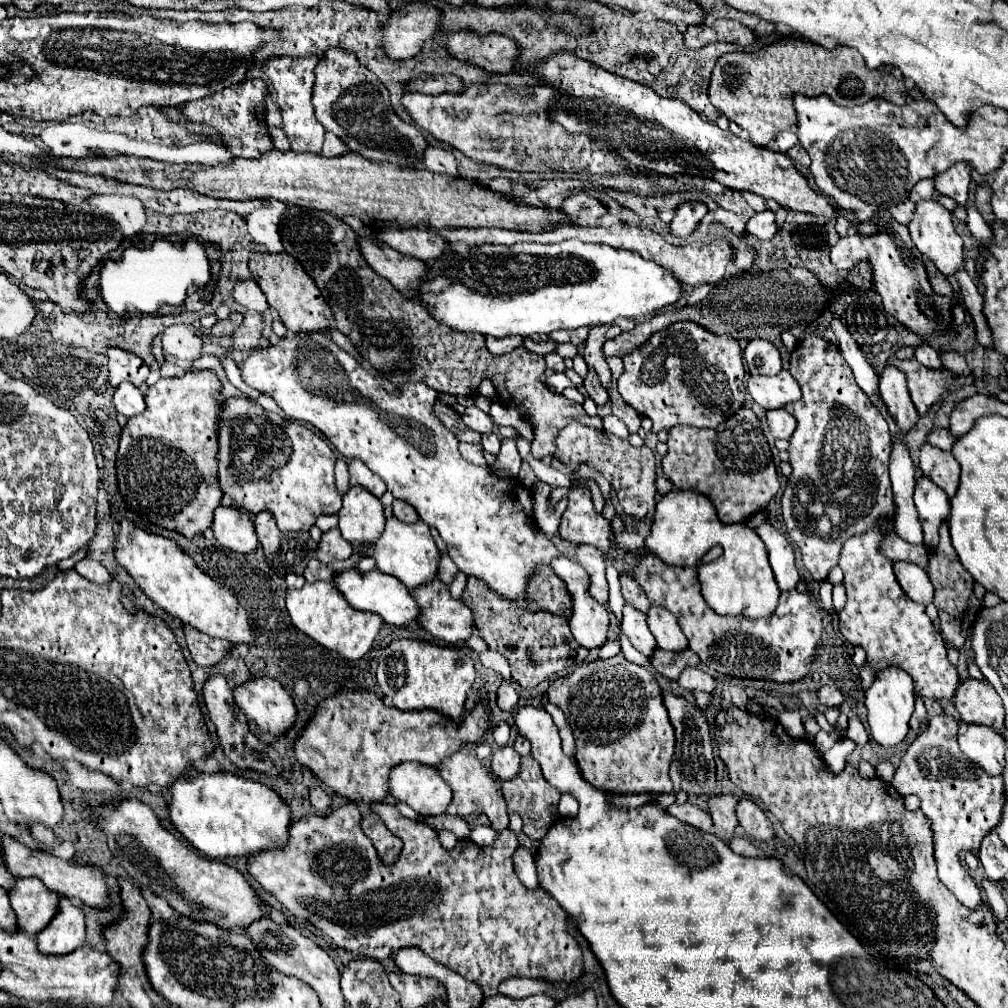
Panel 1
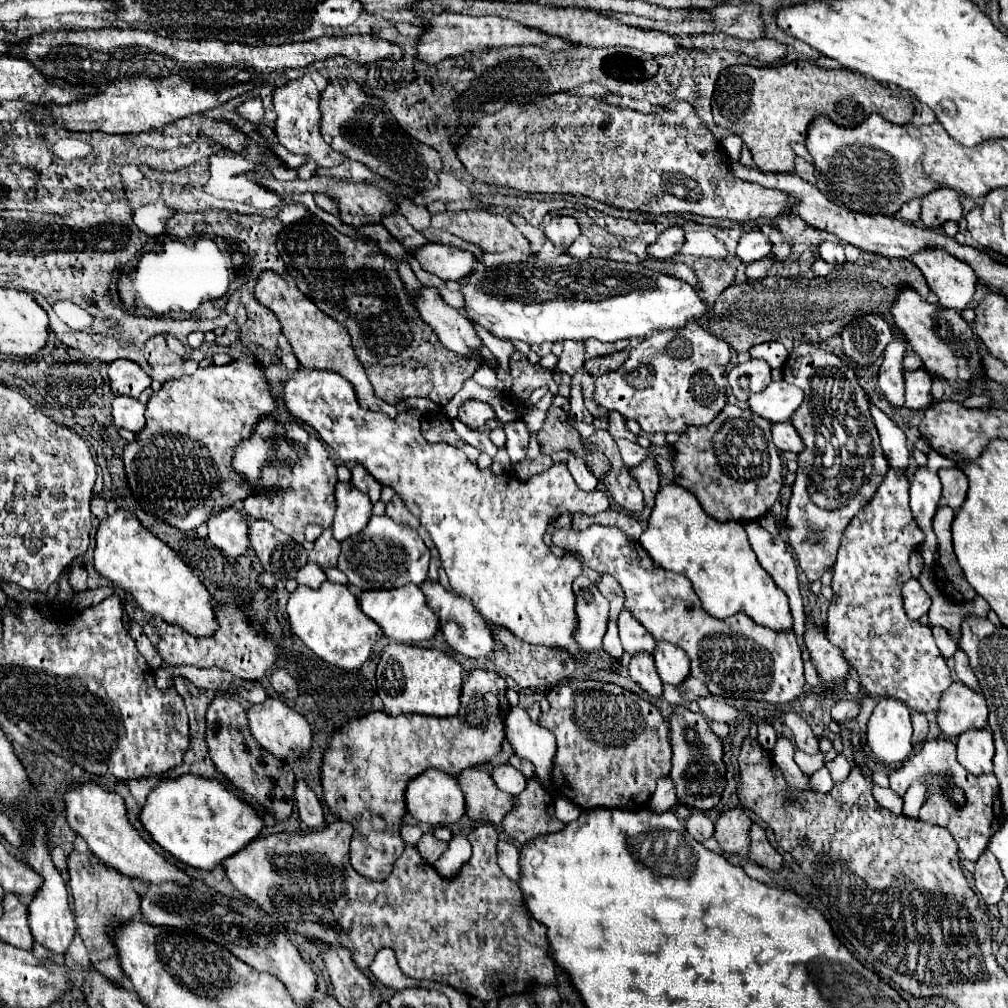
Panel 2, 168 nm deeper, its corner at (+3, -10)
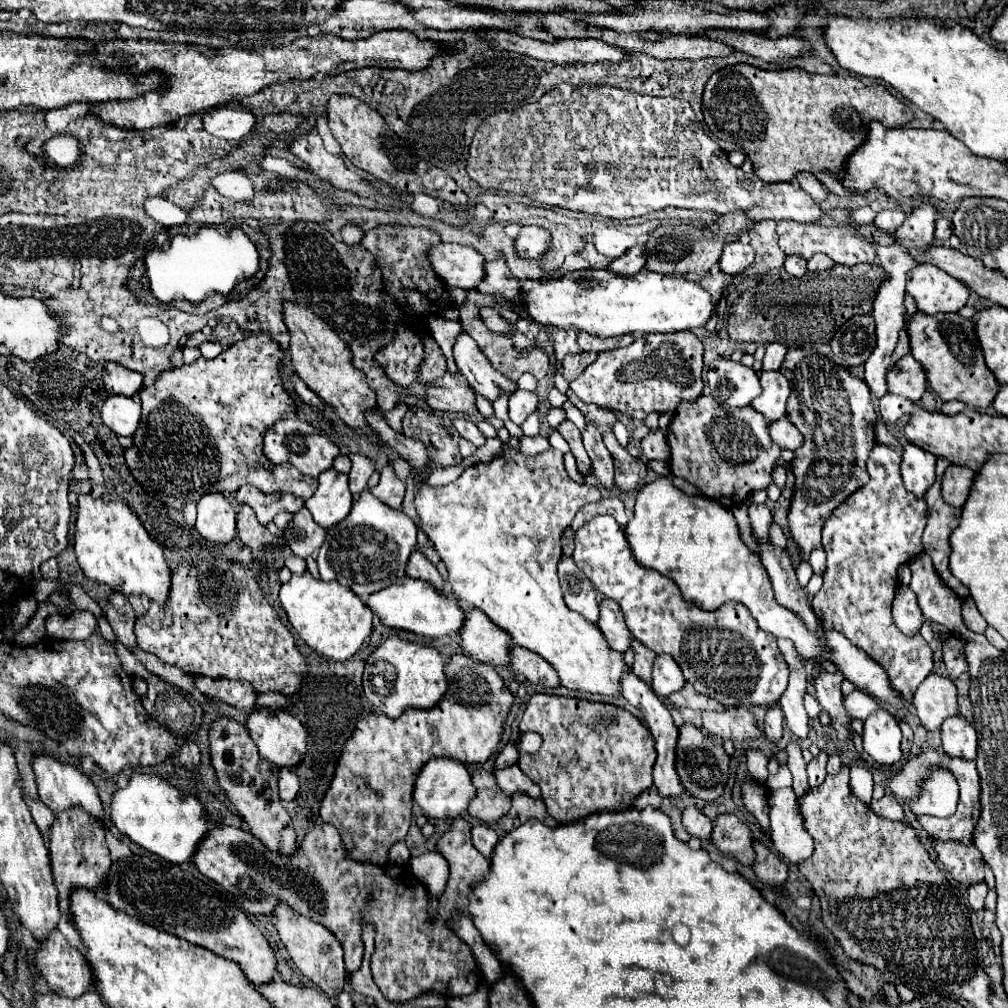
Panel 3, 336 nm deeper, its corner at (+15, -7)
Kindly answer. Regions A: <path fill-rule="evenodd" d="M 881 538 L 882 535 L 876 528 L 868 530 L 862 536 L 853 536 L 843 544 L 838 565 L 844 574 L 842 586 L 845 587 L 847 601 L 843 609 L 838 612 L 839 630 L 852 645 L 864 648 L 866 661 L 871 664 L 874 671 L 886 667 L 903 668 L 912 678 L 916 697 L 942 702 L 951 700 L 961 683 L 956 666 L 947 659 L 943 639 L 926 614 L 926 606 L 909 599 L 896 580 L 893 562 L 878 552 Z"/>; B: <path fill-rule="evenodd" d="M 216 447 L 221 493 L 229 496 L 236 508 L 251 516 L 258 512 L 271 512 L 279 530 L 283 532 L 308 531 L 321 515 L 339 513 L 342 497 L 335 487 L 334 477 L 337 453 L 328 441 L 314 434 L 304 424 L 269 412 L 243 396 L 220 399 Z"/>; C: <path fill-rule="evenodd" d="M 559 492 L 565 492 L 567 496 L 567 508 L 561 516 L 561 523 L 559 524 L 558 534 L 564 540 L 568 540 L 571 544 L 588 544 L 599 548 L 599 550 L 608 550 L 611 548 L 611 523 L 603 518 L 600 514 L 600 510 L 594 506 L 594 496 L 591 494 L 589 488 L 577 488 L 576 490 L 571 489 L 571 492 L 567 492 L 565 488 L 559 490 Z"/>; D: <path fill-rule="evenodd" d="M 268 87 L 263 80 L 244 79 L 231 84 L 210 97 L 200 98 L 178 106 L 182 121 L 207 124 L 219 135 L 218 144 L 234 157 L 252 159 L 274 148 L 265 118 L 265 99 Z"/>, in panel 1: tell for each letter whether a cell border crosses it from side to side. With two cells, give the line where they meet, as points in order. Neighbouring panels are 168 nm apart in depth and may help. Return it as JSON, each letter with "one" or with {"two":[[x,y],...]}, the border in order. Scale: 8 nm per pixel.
{"A":"one","B":"one","C":"one","D":"one"}

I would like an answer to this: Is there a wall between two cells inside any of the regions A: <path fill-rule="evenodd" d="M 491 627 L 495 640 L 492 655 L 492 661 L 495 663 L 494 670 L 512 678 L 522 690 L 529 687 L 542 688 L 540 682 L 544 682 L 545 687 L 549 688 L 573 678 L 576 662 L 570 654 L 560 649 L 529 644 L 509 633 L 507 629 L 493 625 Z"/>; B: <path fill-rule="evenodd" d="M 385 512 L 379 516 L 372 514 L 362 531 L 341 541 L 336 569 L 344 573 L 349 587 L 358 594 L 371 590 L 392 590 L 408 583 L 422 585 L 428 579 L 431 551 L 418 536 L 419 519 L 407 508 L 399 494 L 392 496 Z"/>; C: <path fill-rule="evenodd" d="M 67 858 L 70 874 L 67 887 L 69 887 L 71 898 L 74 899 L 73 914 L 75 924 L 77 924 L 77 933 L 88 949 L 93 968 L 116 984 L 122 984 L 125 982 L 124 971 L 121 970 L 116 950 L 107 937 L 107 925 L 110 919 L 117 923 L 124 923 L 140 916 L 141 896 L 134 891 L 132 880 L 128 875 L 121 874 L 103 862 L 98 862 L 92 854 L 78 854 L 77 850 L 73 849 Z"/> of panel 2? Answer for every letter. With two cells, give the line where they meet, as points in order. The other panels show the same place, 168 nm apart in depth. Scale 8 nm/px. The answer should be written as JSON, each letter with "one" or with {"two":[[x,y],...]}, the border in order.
{"A":"one","B":{"two":[[385,514],[400,522],[415,529]]},"C":"one"}

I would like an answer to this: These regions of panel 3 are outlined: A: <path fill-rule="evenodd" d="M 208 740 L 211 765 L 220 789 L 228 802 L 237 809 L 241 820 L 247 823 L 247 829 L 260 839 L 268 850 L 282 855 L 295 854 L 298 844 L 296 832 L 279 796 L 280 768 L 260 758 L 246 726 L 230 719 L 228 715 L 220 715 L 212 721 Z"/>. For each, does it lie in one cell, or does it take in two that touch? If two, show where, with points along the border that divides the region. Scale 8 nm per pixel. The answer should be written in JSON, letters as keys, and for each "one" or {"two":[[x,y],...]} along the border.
{"A":"one"}

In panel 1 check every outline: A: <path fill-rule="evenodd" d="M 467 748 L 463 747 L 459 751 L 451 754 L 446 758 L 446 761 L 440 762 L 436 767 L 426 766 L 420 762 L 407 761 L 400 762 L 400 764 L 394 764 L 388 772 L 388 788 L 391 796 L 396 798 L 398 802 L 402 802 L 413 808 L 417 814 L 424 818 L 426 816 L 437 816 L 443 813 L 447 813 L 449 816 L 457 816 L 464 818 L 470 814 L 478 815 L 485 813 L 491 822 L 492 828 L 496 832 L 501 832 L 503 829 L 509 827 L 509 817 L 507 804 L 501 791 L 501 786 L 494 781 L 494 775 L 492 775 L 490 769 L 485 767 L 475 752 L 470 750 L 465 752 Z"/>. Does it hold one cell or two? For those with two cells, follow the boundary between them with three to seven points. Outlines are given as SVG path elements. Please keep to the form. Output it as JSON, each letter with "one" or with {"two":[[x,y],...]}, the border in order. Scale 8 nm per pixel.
{"A":{"two":[[436,767],[438,775],[450,787],[451,791],[451,798],[445,809],[446,812]]}}

